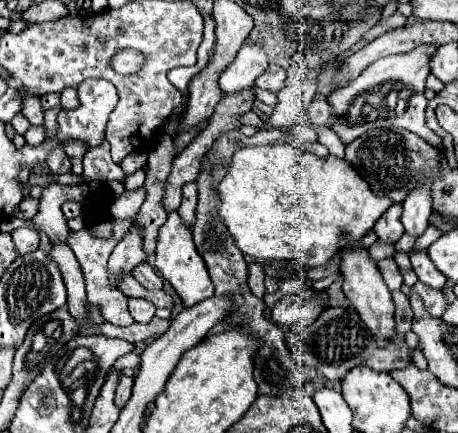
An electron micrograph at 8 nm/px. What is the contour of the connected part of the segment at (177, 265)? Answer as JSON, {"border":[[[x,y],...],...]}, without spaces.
{"border":[[[170,212],[168,220],[158,230],[158,242],[156,242],[156,268],[162,272],[162,276],[174,286],[178,296],[182,298],[184,306],[194,306],[214,294],[214,286],[210,282],[208,270],[204,268],[204,260],[200,260],[200,254],[196,252],[196,246],[192,242],[190,228],[182,222],[178,212]]]}

